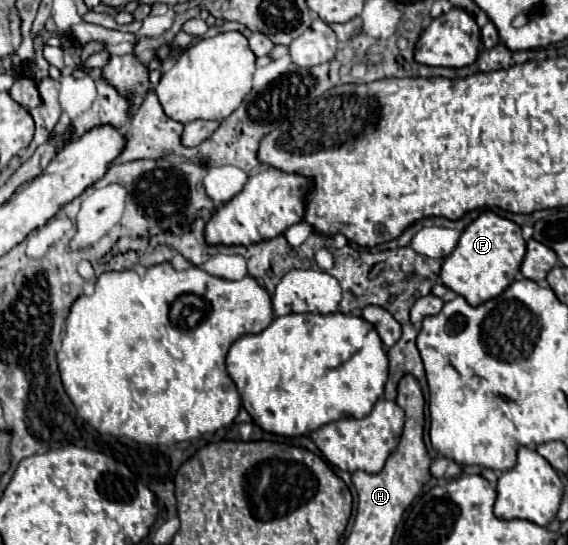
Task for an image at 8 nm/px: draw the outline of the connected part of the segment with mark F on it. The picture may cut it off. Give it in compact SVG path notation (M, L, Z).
M485 211L463 231L453 253L445 257L439 277L445 287L465 297L469 305L481 305L493 297L499 297L515 281L523 257L525 239L521 235L521 227L495 215L493 211Z

